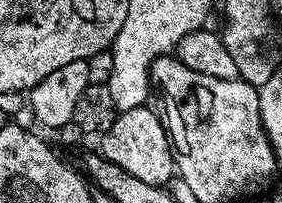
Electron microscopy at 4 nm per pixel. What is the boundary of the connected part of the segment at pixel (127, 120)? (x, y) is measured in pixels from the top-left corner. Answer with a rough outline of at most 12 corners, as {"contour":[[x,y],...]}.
{"contour":[[144,105],[118,112],[98,150],[154,187],[175,155],[164,120]]}

